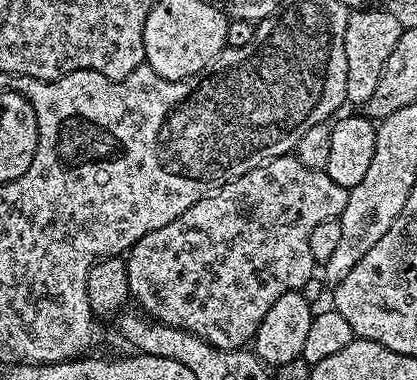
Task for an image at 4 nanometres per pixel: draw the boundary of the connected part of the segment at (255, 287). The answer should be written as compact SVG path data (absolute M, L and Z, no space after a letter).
M295 155L279 157L264 165L254 167L250 171L246 171L246 175L234 179L228 185L223 185L221 189L208 194L207 197L194 203L186 211L182 211L182 215L178 215L178 219L166 223L166 227L158 227L158 231L150 231L146 235L142 235L142 239L138 239L138 243L132 245L126 254L128 291L131 300L137 301L141 305L137 306L154 321L161 321L162 324L170 327L178 327L182 331L190 331L194 335L198 335L198 339L206 339L206 343L219 349L243 349L255 338L257 327L262 323L266 311L270 311L270 307L274 307L274 302L282 299L282 295L305 288L303 285L312 277L312 268L317 268L318 265L314 255L310 255L310 235L314 232L314 227L318 227L318 223L337 220L346 207L347 198L348 190L338 187L338 183L334 183L334 179L330 179L328 173L323 169L306 167L306 163L299 161Z

